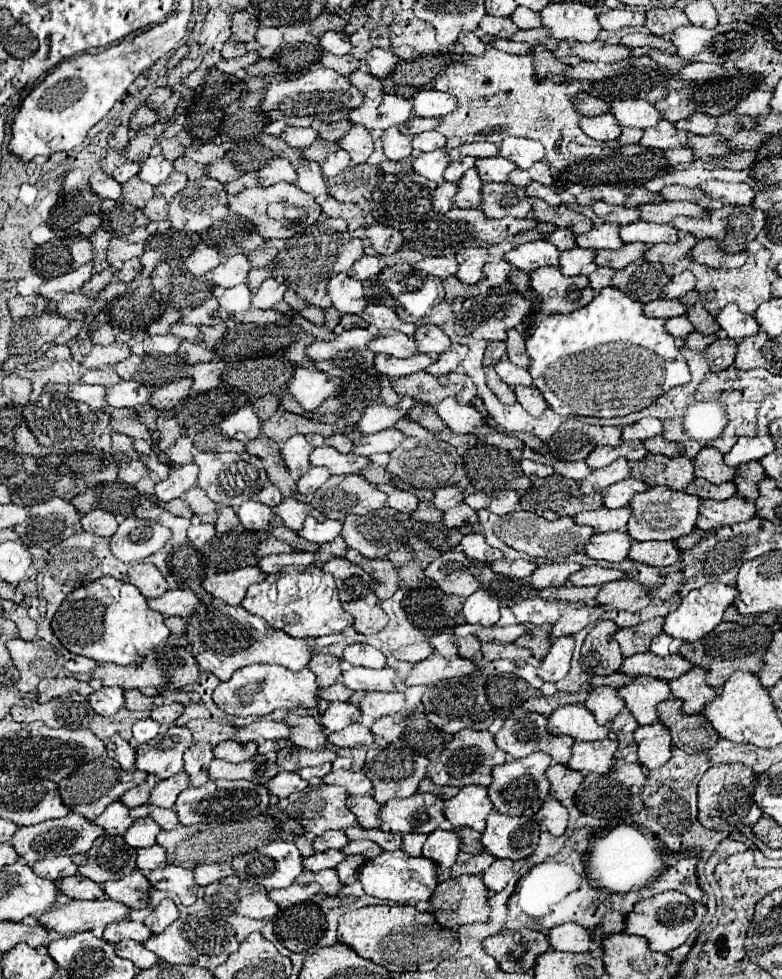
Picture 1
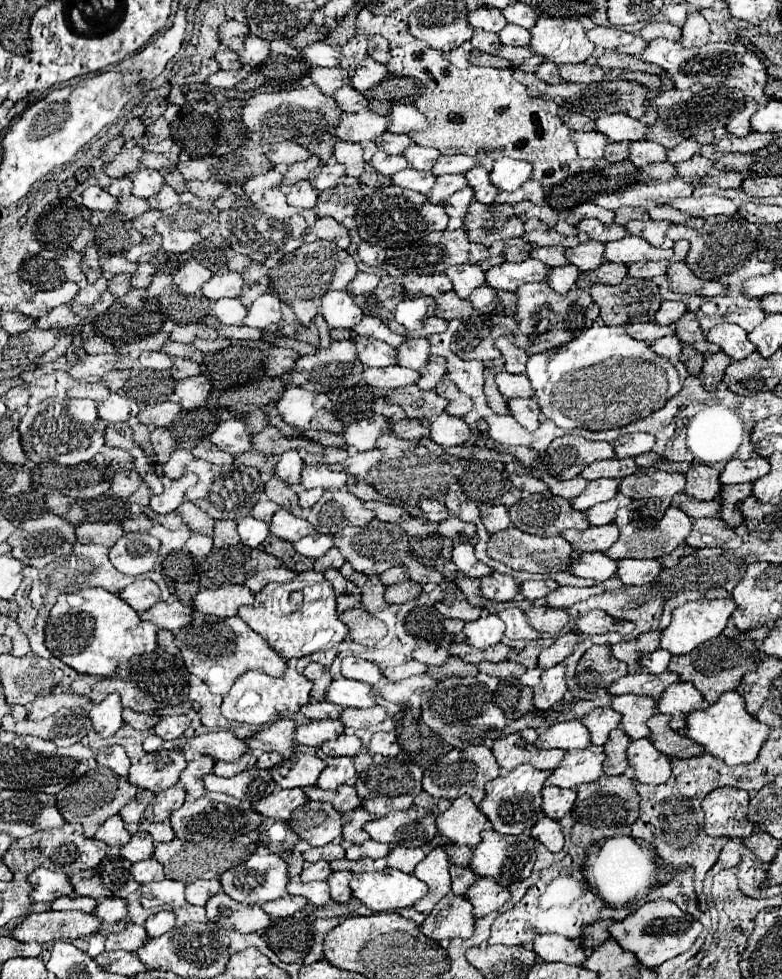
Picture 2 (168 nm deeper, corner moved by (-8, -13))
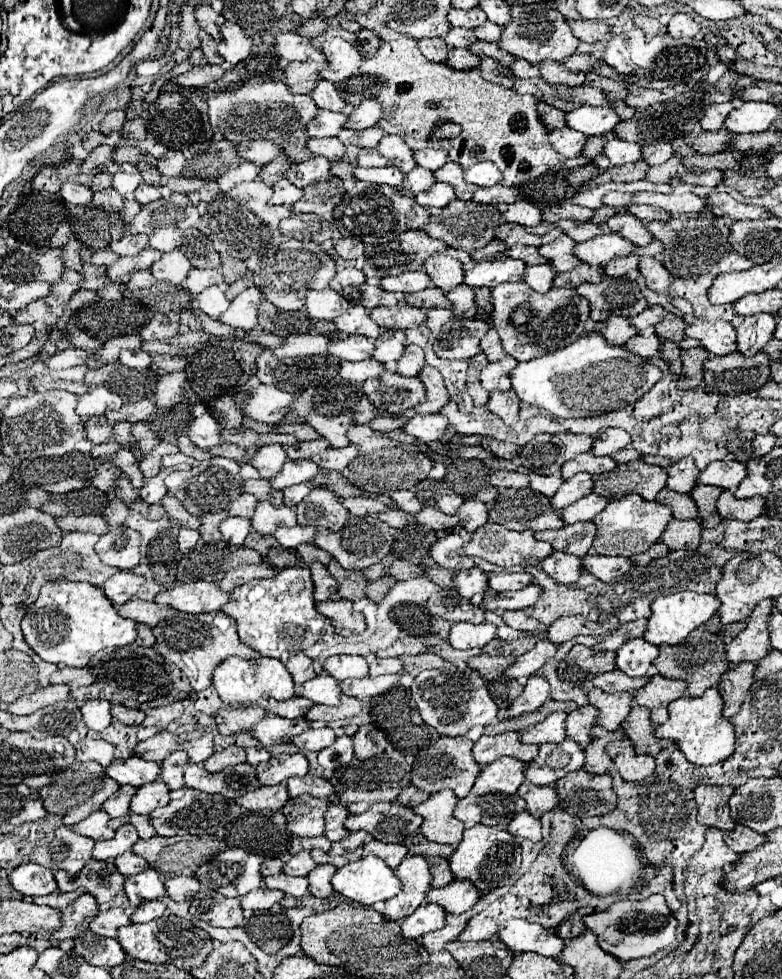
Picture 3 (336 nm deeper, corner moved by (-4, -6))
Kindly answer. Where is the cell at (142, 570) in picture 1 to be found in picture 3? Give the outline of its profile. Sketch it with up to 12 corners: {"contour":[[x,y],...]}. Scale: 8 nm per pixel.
{"contour":[[117,572],[103,584],[103,594],[121,606],[145,580]]}

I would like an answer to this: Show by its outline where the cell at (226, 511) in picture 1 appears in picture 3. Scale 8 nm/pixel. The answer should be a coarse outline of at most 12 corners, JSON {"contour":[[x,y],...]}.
{"contour":[[227,512],[201,514],[201,540],[221,540],[219,524]]}

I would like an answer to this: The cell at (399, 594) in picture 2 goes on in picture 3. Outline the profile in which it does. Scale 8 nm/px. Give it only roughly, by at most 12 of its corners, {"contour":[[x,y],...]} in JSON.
{"contour":[[389,576],[367,584],[367,598],[379,600],[397,580]]}

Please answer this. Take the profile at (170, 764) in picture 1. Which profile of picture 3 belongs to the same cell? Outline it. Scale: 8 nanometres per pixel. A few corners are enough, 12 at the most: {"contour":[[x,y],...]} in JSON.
{"contour":[[139,756],[117,758],[105,768],[117,784],[155,782],[161,766]]}

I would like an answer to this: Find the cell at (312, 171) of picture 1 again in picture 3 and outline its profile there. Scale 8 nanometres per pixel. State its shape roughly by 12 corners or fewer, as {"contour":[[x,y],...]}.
{"contour":[[283,178],[273,186],[269,202],[291,206],[303,190]]}

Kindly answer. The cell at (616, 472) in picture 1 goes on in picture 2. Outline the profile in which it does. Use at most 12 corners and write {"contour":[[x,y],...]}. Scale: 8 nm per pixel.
{"contour":[[595,479],[573,499],[573,509],[609,501],[619,491],[619,479]]}

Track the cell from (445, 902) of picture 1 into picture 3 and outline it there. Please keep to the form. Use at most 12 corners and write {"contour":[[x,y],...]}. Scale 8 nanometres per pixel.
{"contour":[[421,904],[401,922],[405,938],[443,928],[445,912]]}

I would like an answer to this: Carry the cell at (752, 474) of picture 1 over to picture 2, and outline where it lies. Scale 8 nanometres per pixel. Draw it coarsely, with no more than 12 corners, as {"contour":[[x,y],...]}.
{"contour":[[753,483],[723,485],[721,517],[729,527],[743,523],[739,503],[751,495]]}

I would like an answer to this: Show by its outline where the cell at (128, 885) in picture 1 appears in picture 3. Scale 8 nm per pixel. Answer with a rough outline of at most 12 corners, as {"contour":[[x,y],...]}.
{"contour":[[81,894],[61,910],[63,920],[51,940],[67,940],[87,930],[99,906]]}

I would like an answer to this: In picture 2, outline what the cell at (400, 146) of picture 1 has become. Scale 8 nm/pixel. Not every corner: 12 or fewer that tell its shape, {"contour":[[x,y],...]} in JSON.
{"contour":[[385,149],[371,163],[383,175],[407,169],[403,155],[389,155]]}

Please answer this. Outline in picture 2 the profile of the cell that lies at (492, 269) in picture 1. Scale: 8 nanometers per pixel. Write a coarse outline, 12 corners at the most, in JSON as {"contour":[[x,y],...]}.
{"contour":[[483,285],[469,301],[477,311],[491,313],[497,307],[497,291]]}

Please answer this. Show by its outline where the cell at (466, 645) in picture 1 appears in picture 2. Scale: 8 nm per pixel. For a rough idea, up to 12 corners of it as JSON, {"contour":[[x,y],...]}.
{"contour":[[451,655],[441,667],[429,667],[427,675],[443,677],[475,677],[477,665],[463,663]]}

